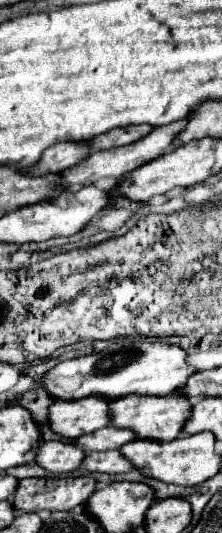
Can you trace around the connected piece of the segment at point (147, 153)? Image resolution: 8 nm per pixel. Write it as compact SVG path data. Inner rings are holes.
M188 118L178 120L178 122L172 122L172 124L166 124L166 126L158 126L158 128L152 130L152 134L148 134L148 136L142 138L140 142L134 142L132 146L120 146L120 148L116 148L116 150L98 150L96 154L92 154L92 156L90 156L86 162L82 162L80 166L68 168L68 170L72 170L72 174L68 174L68 182L72 182L70 188L76 190L76 188L80 188L80 186L93 184L96 187L98 186L98 188L102 188L101 190L112 191L122 176L124 178L126 174L130 174L132 170L140 168L142 164L146 164L146 162L162 156L166 150L170 150L172 144L174 144L174 140L176 140L176 136L186 128L186 124L188 124Z

